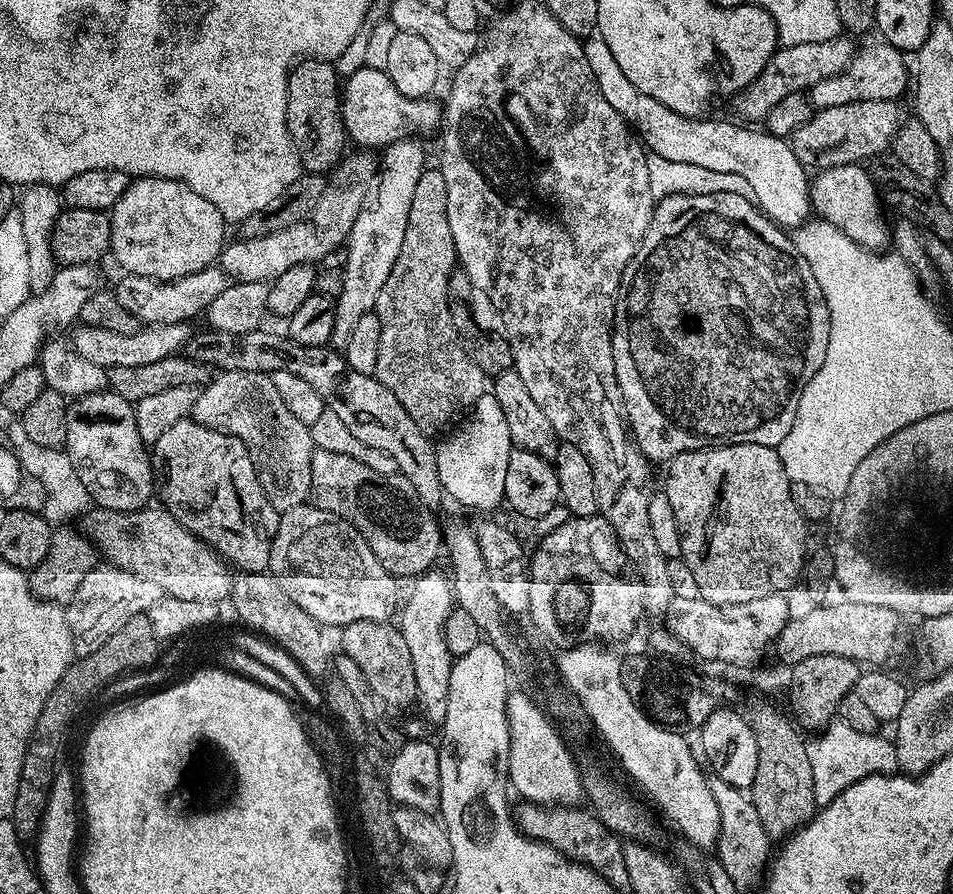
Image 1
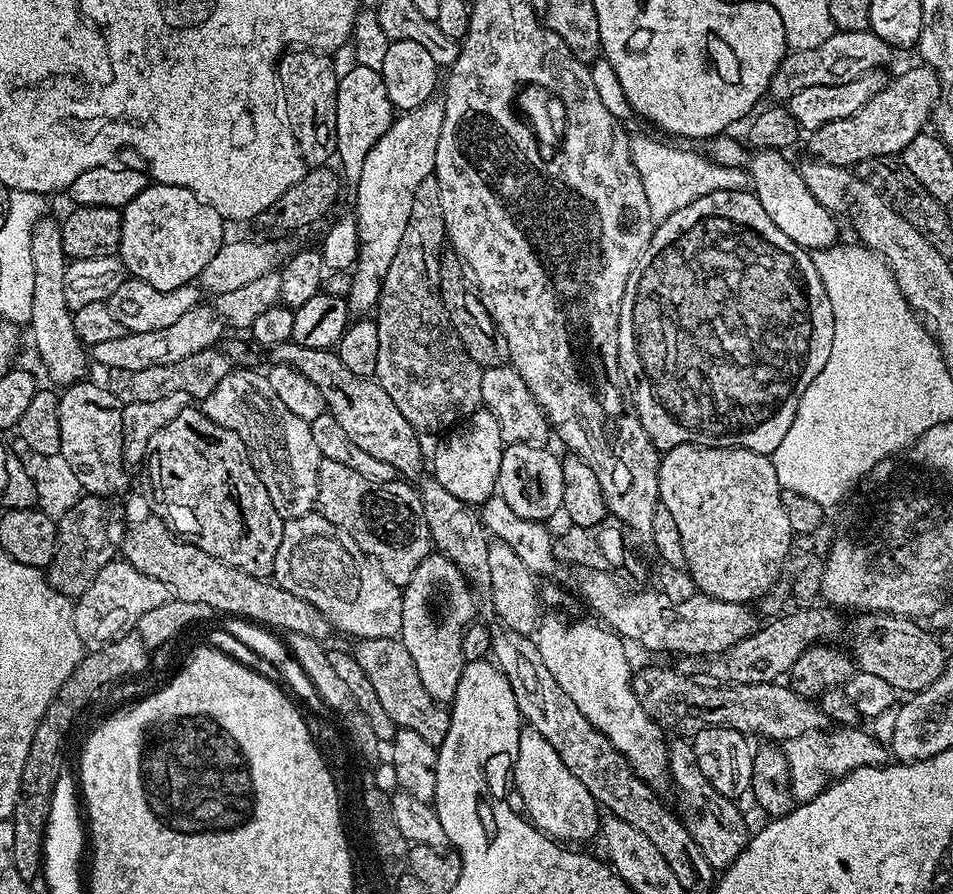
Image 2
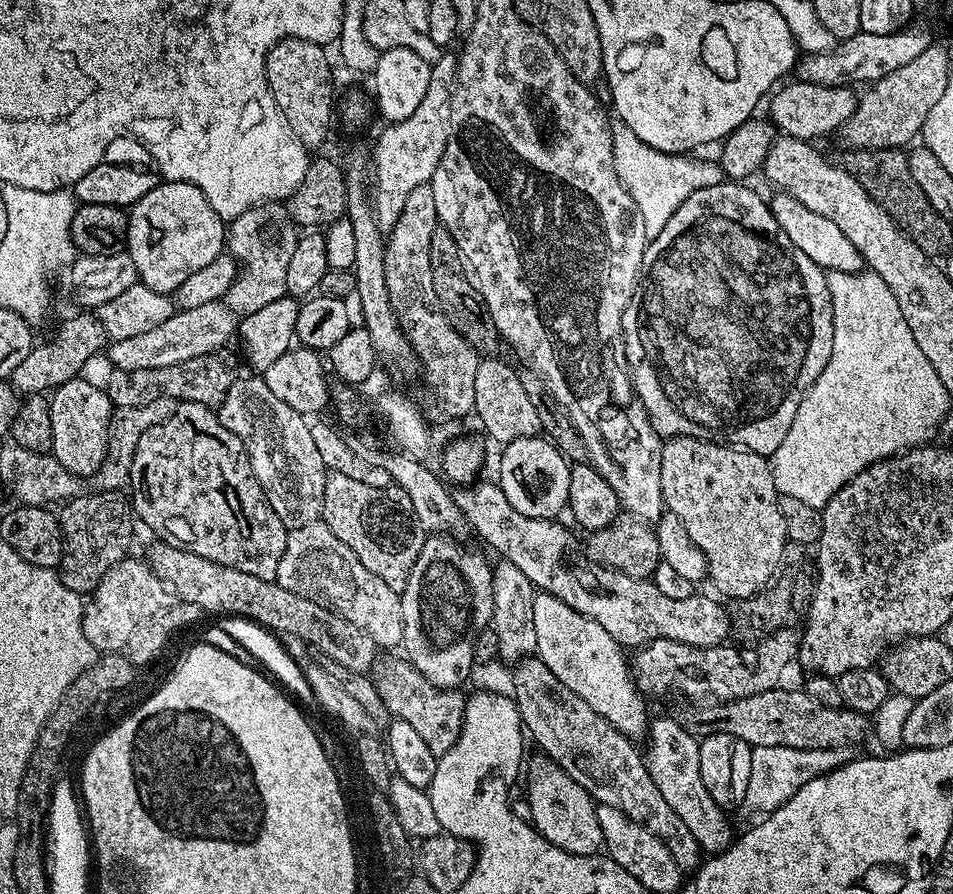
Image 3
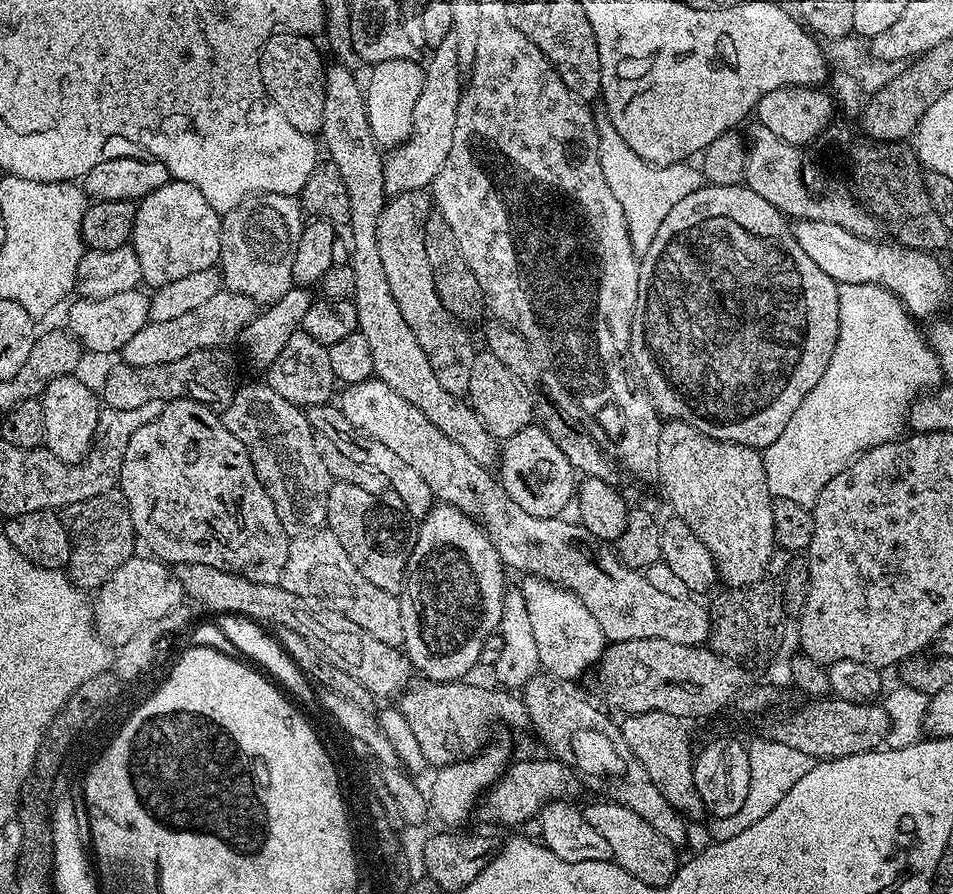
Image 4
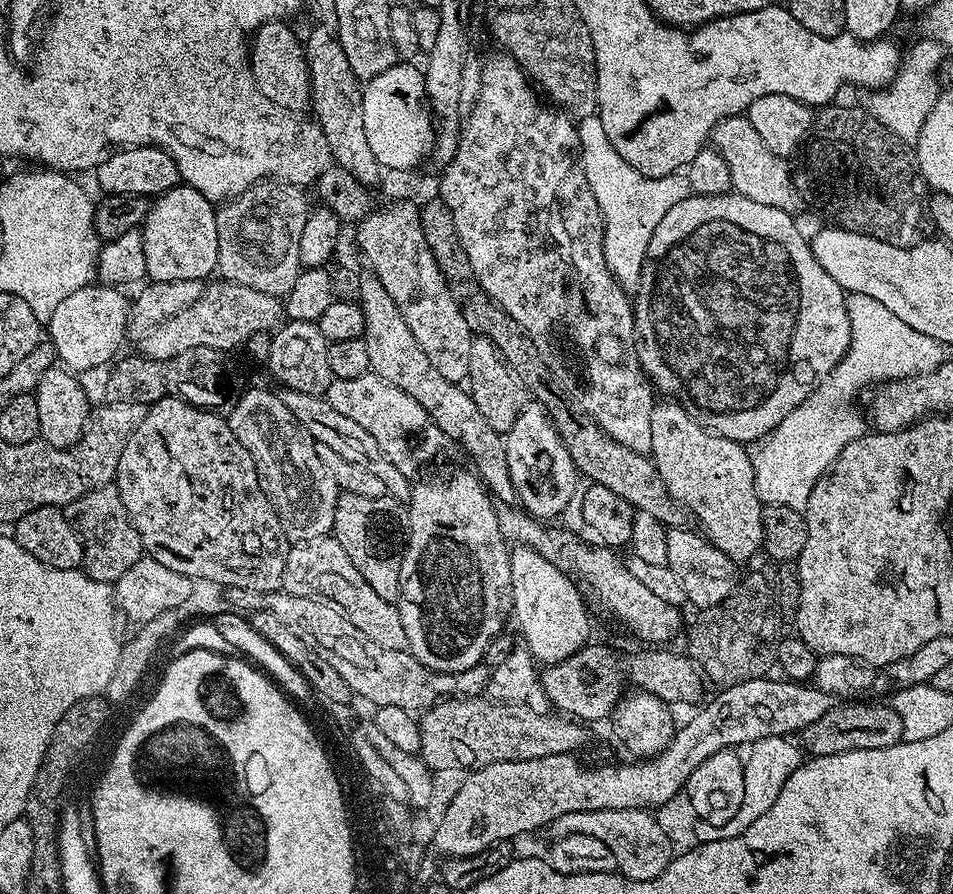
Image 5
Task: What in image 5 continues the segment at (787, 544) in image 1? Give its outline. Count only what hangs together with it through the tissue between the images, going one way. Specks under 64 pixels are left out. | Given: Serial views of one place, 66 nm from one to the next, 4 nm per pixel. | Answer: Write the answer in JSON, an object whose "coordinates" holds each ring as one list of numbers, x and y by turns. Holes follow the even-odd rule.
{"coordinates":[[671,398,653,403,650,453,666,490,697,520,699,531,722,554,737,562,748,560,764,546,765,505,756,492,756,465,743,443,718,436,701,426]]}

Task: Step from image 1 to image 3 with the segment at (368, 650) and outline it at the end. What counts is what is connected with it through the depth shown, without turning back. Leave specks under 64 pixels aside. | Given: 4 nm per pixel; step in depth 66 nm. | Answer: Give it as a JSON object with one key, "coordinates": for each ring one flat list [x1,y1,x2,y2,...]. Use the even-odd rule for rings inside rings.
{"coordinates":[[400,654,381,655,372,666,370,675,376,683,378,698,386,702,389,717,406,722,439,758,446,754,446,750,450,750,450,746,456,744,458,734,462,730,465,693,454,688,436,688,426,682,426,678,422,678,422,674,407,658,396,655]]}

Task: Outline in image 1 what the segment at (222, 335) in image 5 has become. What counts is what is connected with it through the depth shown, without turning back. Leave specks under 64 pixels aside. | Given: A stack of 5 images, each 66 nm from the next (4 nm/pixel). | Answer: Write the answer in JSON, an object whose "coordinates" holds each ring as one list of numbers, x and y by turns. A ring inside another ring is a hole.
{"coordinates":[[81,323,71,329,70,347,87,361,106,369,114,366,146,366,149,362,162,362,162,358,175,356,192,339,194,329,191,323,154,324,141,327,134,334,118,334,114,330,102,330,96,326]]}

